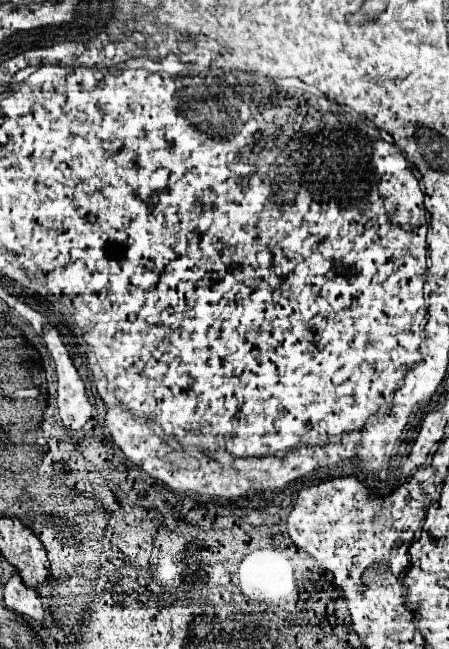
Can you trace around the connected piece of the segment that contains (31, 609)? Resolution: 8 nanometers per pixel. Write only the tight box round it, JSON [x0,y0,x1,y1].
[4,574,44,624]

